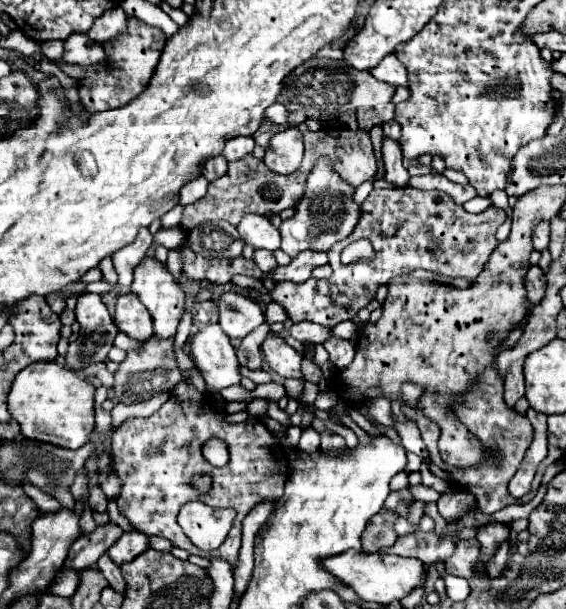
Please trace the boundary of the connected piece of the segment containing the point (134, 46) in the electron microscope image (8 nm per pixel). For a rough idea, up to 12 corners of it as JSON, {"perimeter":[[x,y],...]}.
{"perimeter":[[128,17],[106,59],[66,67],[84,111],[132,101],[166,45],[162,29]]}

